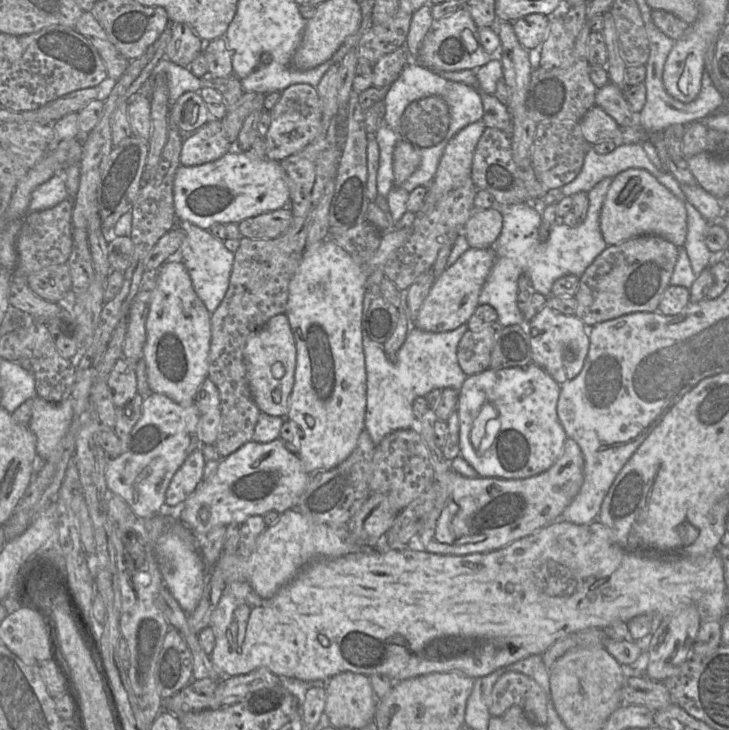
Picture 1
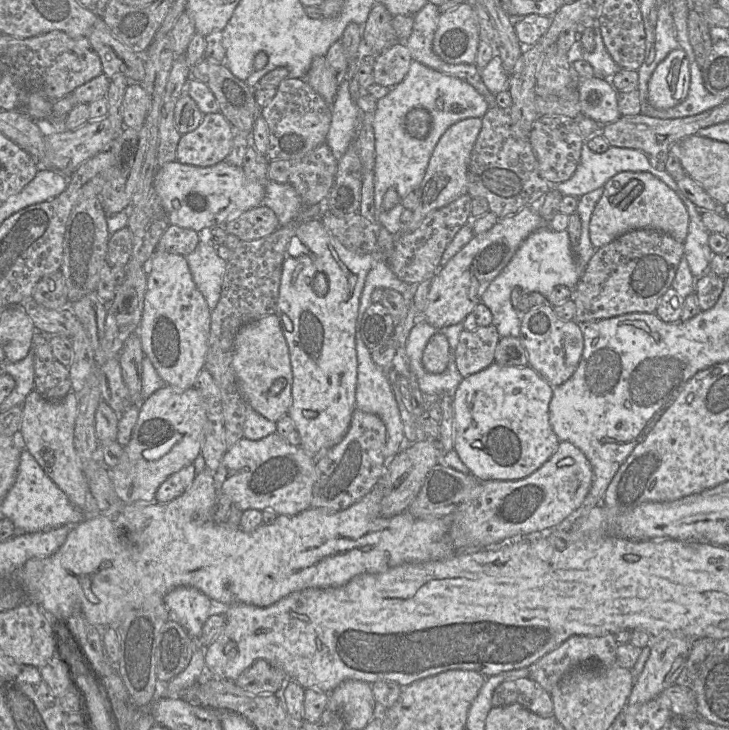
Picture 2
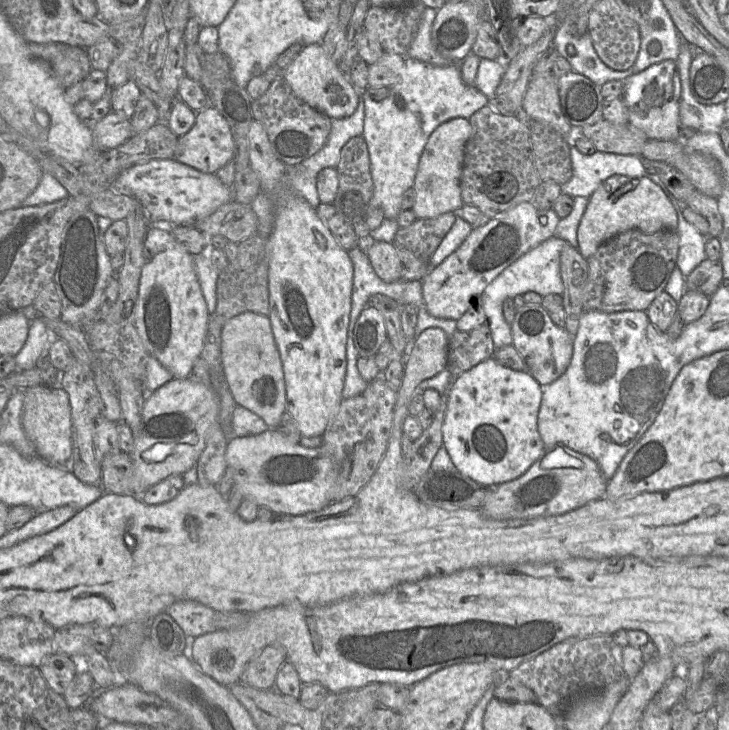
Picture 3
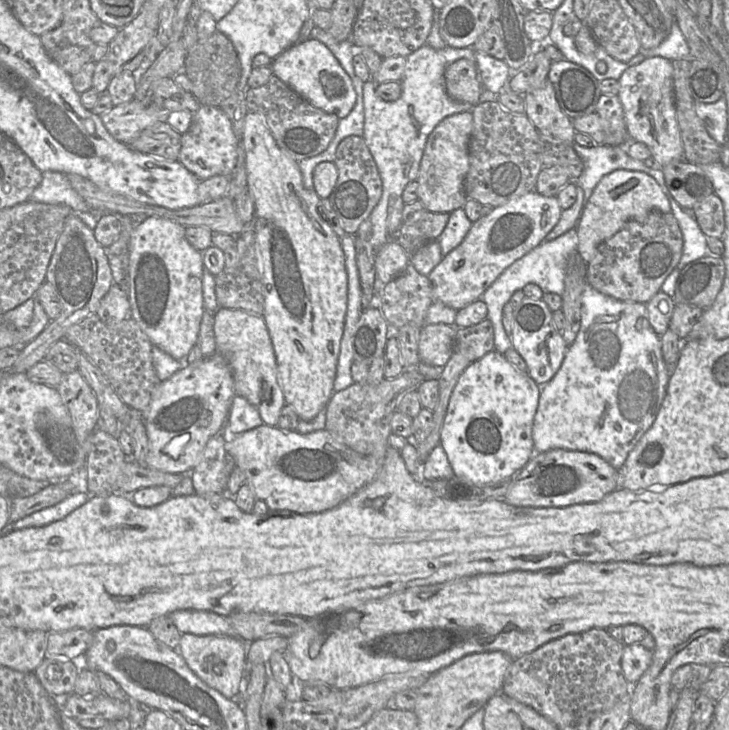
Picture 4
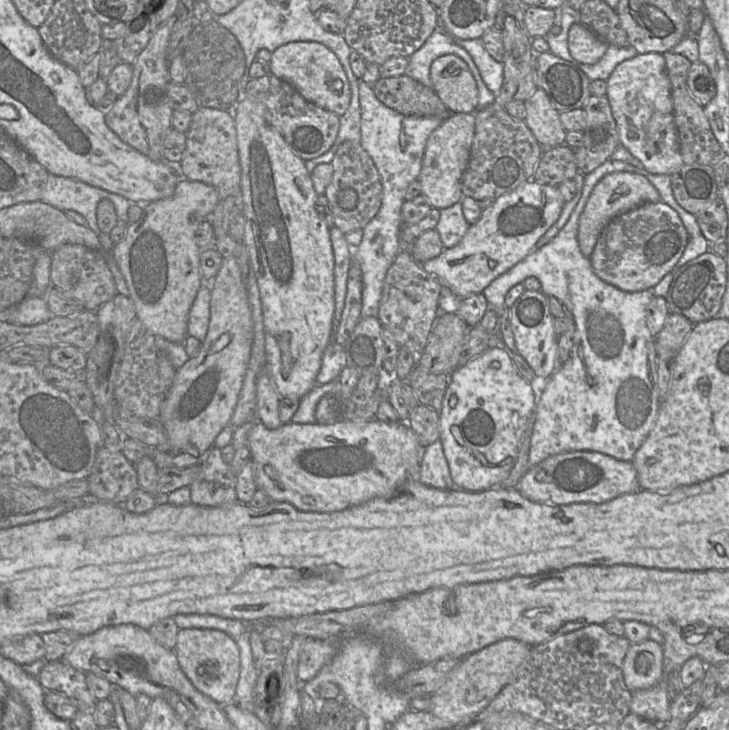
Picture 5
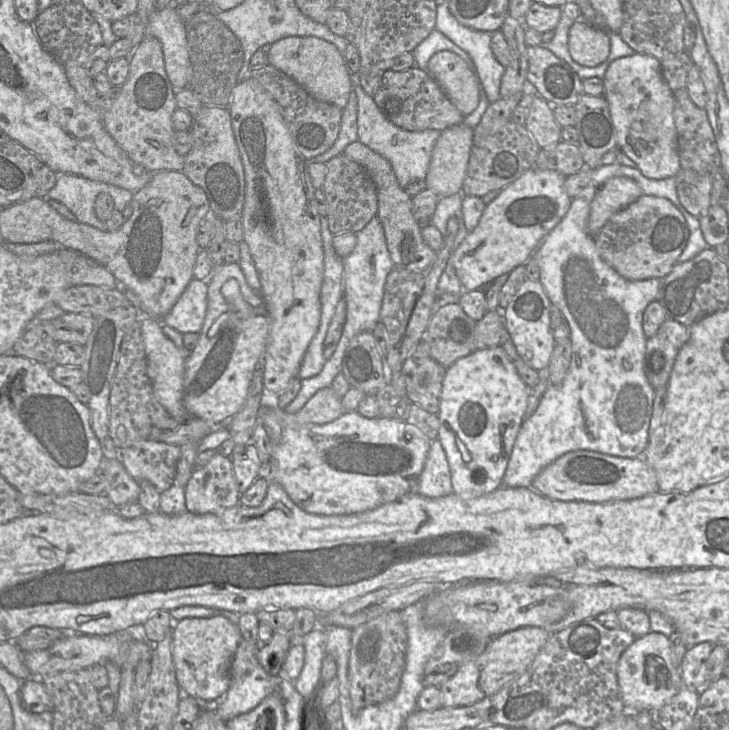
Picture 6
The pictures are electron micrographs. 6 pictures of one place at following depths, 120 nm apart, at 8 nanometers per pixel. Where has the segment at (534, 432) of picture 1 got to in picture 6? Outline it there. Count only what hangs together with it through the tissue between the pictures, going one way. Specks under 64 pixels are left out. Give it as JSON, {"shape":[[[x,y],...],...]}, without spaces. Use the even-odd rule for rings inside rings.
{"shape":[[[500,346],[476,349],[456,360],[443,380],[438,439],[446,452],[453,493],[482,496],[498,489],[526,418],[529,388]]]}

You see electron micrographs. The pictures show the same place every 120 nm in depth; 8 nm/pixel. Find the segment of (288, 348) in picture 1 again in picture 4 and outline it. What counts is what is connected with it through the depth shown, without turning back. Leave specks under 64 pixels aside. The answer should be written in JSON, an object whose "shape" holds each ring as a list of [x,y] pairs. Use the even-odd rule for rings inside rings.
{"shape":[[[218,308],[213,314],[216,352],[223,356],[230,367],[236,395],[244,397],[259,412],[263,424],[277,426],[281,409],[286,404],[277,373],[277,362],[263,317],[247,312]]]}

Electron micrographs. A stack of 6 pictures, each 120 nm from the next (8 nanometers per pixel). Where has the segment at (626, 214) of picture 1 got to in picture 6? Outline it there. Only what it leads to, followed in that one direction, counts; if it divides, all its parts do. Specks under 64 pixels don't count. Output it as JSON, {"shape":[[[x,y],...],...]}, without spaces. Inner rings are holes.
{"shape":[[[613,177],[596,193],[590,205],[587,231],[595,237],[606,221],[643,193],[638,184],[628,177]]]}

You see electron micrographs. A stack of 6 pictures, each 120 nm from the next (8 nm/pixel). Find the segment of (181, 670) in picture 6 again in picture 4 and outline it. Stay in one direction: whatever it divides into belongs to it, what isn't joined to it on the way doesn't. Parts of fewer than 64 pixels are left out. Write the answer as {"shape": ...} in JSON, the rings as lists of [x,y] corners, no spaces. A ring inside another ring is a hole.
{"shape":[[[182,634],[177,650],[197,677],[209,687],[231,699],[239,692],[241,679],[246,674],[248,643],[251,642],[228,636]]]}

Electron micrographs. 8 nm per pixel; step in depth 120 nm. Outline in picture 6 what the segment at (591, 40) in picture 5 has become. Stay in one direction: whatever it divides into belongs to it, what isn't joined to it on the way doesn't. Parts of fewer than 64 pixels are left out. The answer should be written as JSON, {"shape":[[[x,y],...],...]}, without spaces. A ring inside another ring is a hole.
{"shape":[[[579,18],[568,32],[570,56],[585,67],[600,65],[609,55],[609,33],[607,29],[600,29]]]}

